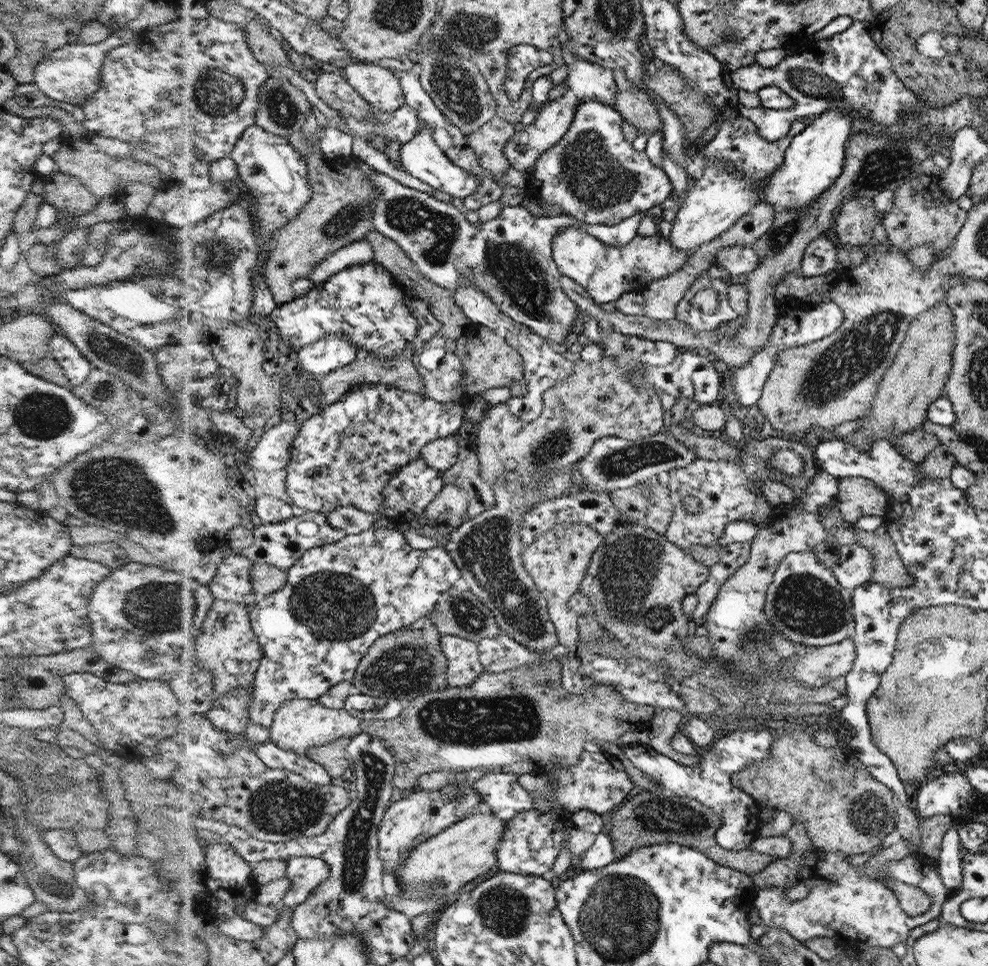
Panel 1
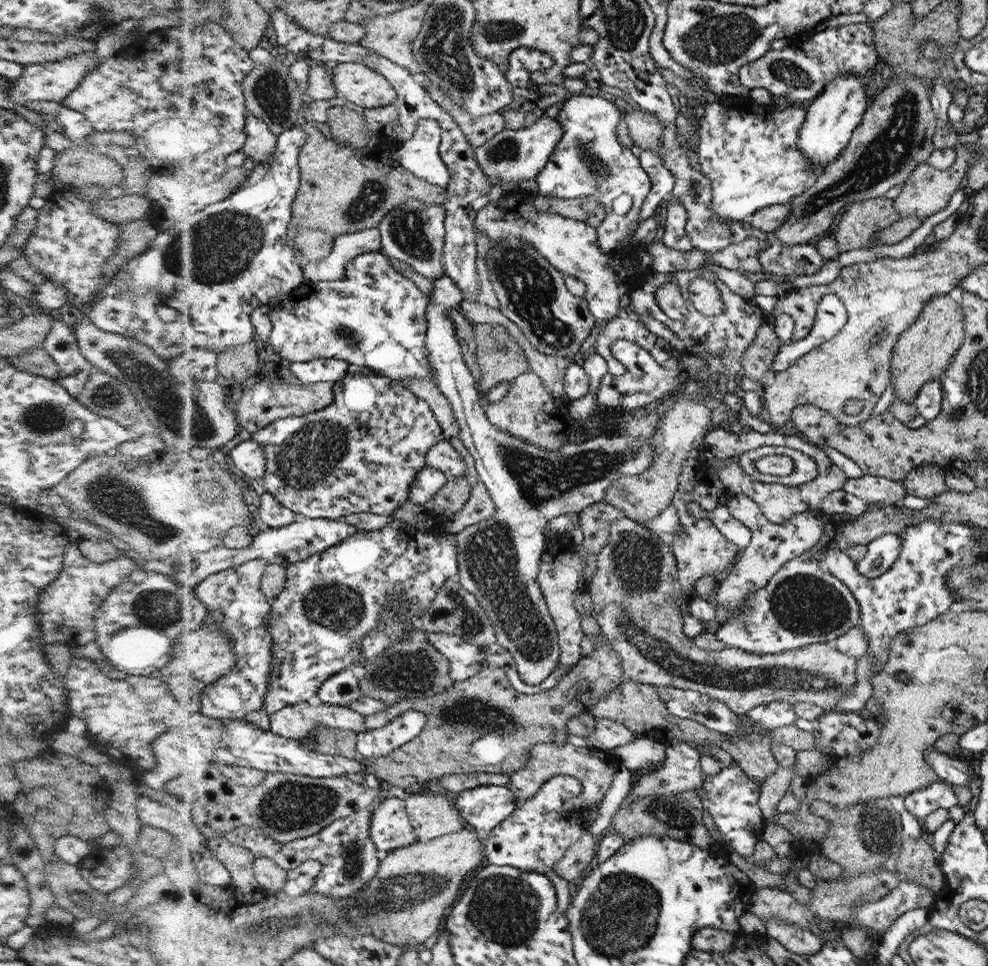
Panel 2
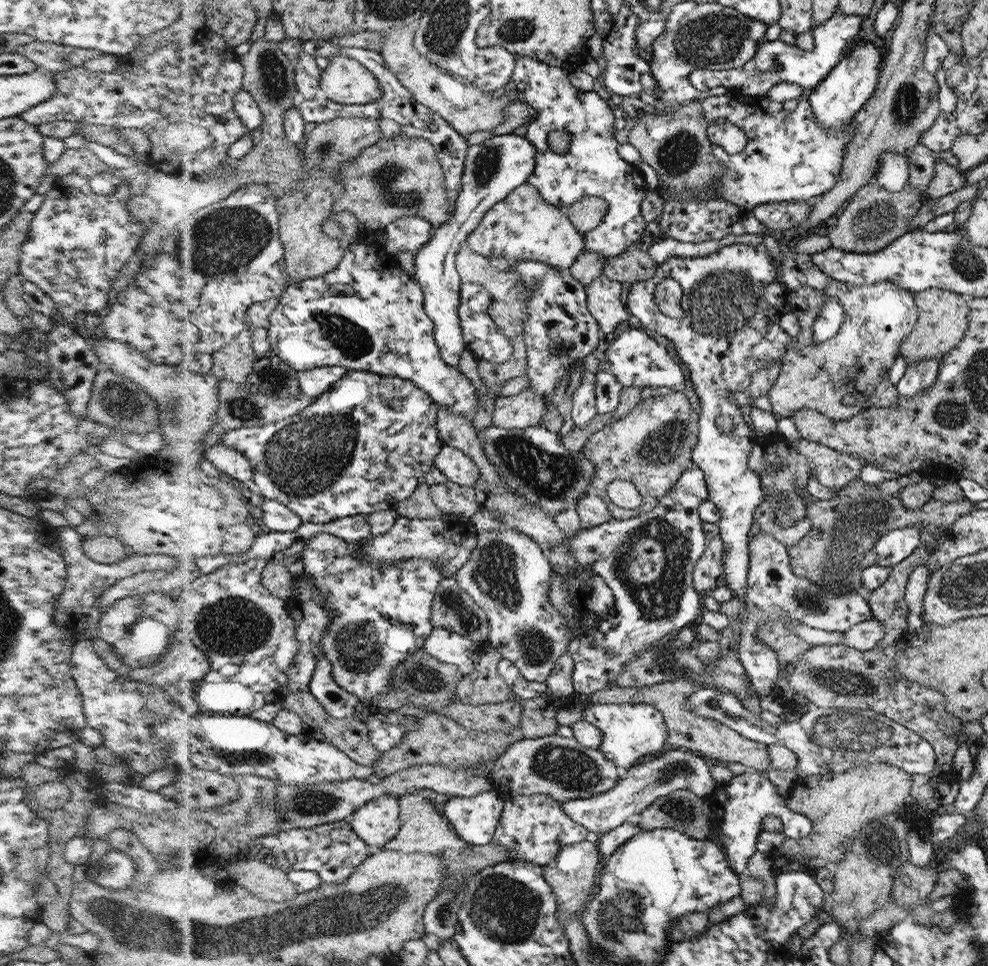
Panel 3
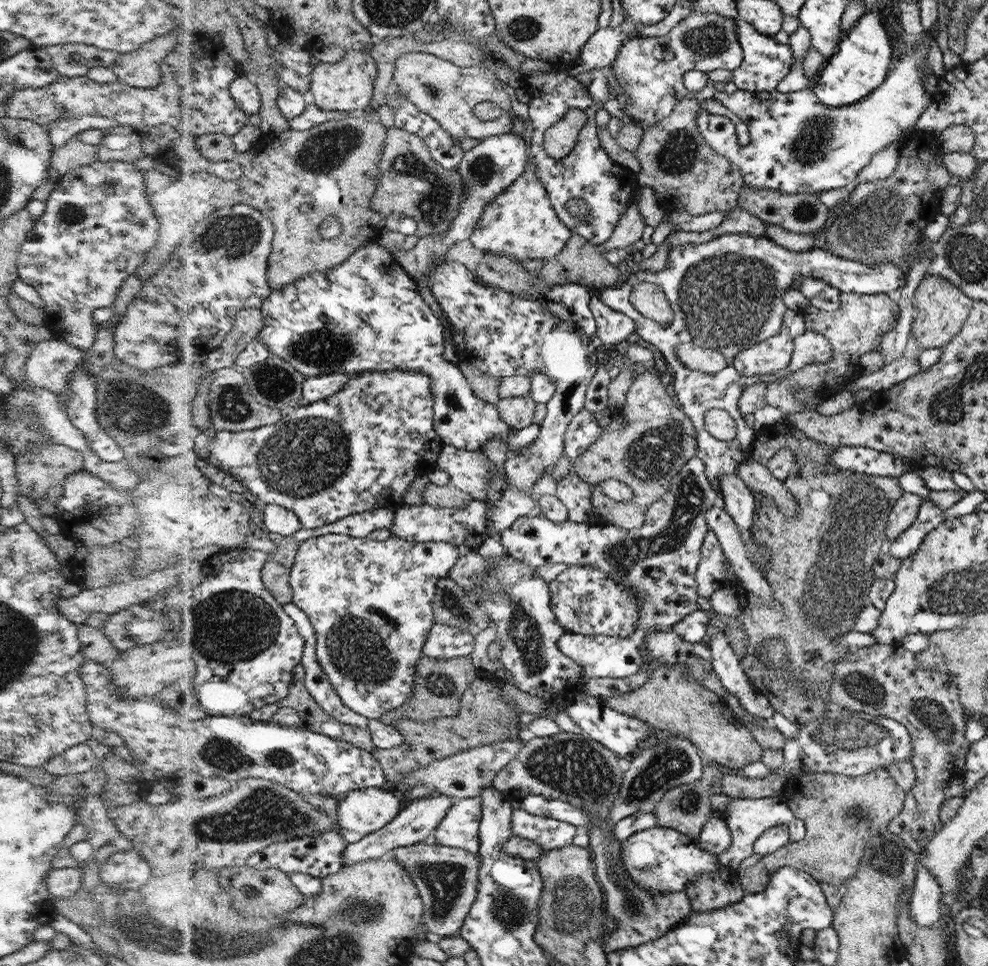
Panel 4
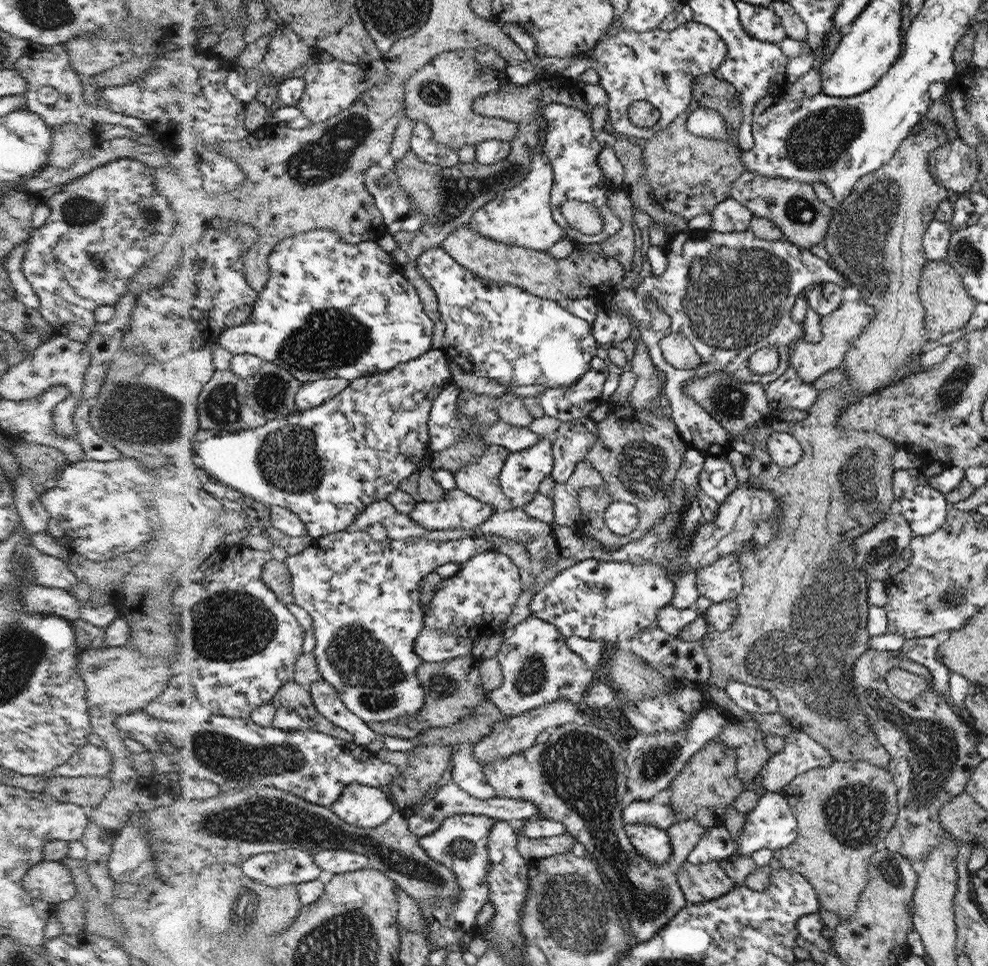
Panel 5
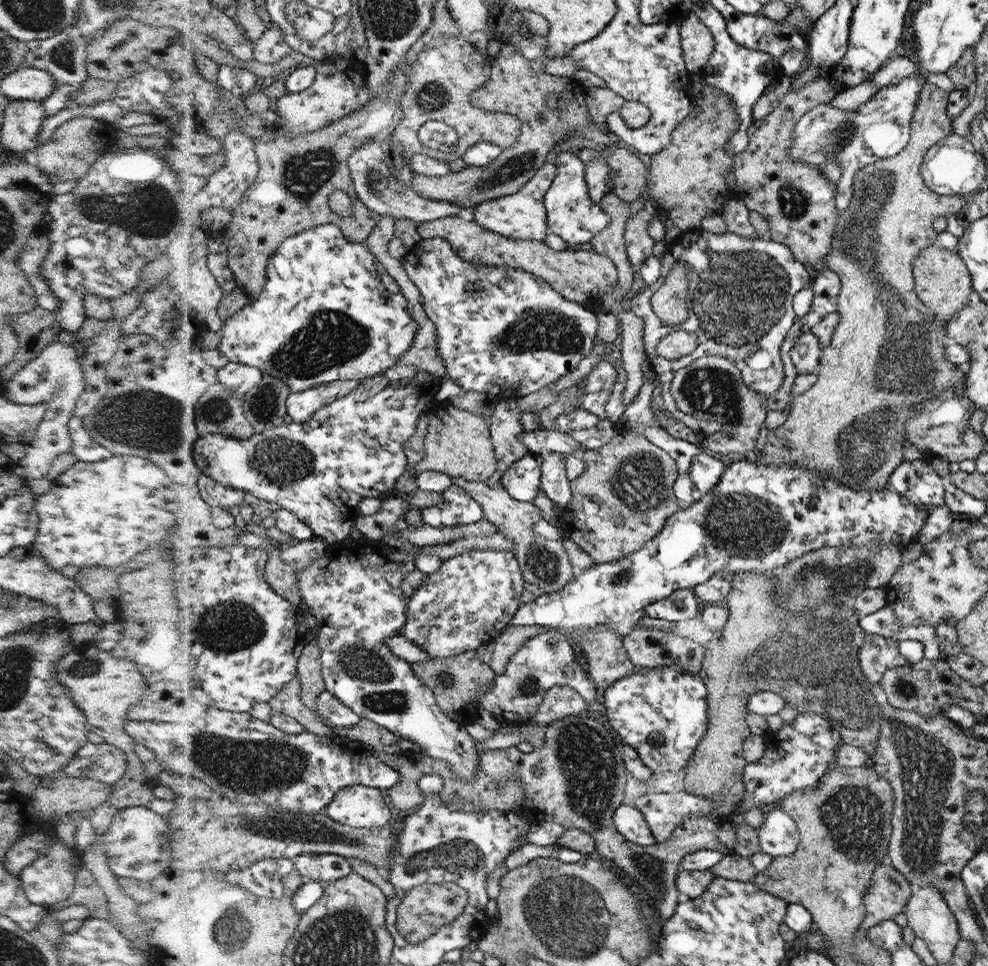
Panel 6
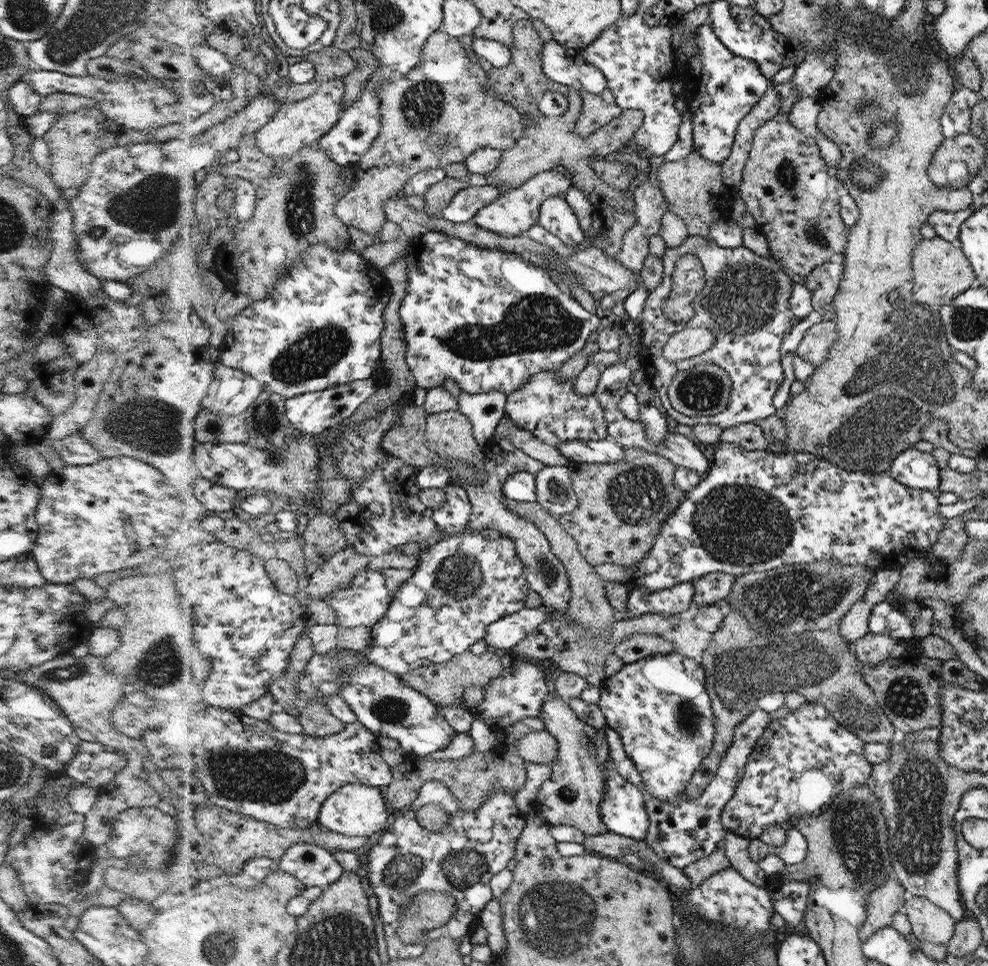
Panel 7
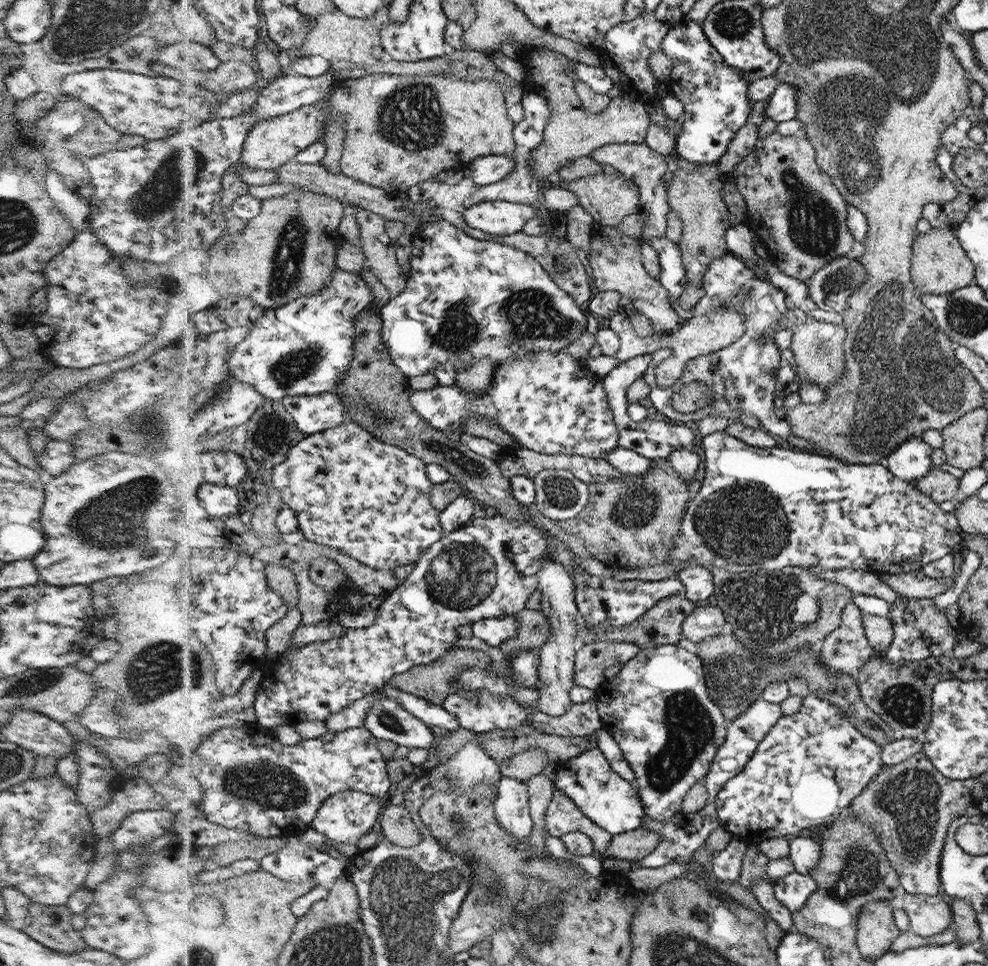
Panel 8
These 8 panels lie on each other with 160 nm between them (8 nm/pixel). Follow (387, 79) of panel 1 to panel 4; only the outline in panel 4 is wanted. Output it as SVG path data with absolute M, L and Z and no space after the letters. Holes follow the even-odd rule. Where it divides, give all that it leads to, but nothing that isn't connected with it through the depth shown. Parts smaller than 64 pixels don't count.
M349 49L348 53L337 63L320 63L313 72L313 86L310 95L318 107L324 111L345 111L354 113L366 111L374 105L374 84L378 78L378 62L370 52Z

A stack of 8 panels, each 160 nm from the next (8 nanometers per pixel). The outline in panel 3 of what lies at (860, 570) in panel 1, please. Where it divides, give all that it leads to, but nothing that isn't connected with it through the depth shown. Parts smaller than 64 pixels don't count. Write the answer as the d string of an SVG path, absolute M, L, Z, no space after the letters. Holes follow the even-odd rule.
M910 525L905 531L891 530L875 544L876 564L893 567L908 558L921 545L922 525Z

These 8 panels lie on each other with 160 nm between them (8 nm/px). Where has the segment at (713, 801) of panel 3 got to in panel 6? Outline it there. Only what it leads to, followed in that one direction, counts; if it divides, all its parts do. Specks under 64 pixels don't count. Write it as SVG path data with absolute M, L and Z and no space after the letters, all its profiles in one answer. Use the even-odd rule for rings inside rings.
M779 805L764 810L764 814L764 824L757 830L761 850L773 857L797 852L801 836L793 817Z

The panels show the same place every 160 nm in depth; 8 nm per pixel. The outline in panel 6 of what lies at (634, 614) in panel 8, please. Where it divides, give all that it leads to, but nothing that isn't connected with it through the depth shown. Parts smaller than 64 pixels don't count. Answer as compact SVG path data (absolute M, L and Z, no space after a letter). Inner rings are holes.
M689 587L682 588L665 599L646 605L644 611L650 618L680 622L694 618L700 610L700 603L692 587Z

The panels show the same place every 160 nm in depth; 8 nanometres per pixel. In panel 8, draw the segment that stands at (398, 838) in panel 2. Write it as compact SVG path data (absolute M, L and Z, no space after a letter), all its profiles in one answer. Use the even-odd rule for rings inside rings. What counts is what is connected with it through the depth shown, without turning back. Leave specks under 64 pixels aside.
M352 789L339 792L324 803L312 827L337 843L356 844L378 824L380 816L382 816L382 810L386 809L382 808L384 800L380 796L363 790Z

